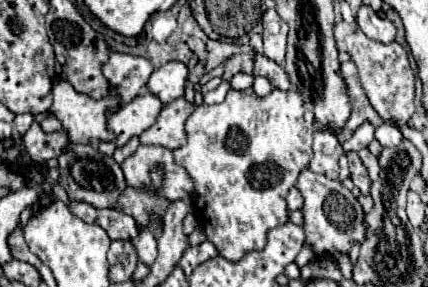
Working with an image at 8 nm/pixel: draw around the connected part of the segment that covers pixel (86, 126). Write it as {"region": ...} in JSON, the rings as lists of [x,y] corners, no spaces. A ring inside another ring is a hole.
{"region":[[[58,80],[52,88],[52,94],[54,94],[54,102],[52,102],[52,112],[56,114],[58,120],[62,120],[62,128],[68,132],[70,140],[74,144],[88,144],[92,140],[112,140],[112,134],[108,134],[108,128],[106,128],[106,110],[112,108],[116,110],[120,106],[120,98],[114,94],[114,90],[110,92],[108,98],[96,102],[92,98],[88,98],[86,94],[78,94],[68,82],[64,80]]]}

